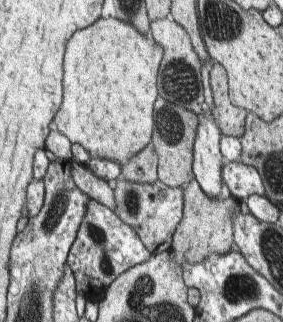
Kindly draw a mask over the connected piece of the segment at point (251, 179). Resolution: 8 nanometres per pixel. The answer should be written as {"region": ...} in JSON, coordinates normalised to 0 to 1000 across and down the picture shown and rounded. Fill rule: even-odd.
{"region":[[[784,500],[781,562],[813,590],[841,630],[890,606],[936,609],[936,584],[912,531],[845,500]],[[792,503],[792,506],[788,506]]]}

